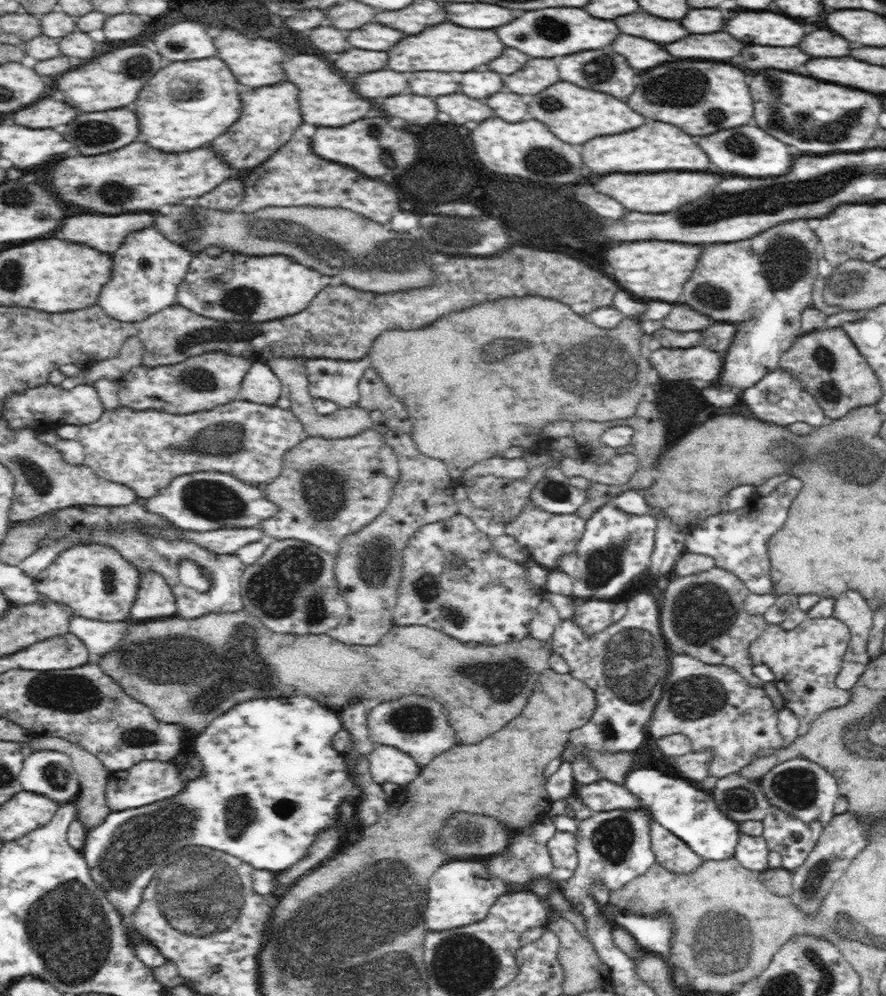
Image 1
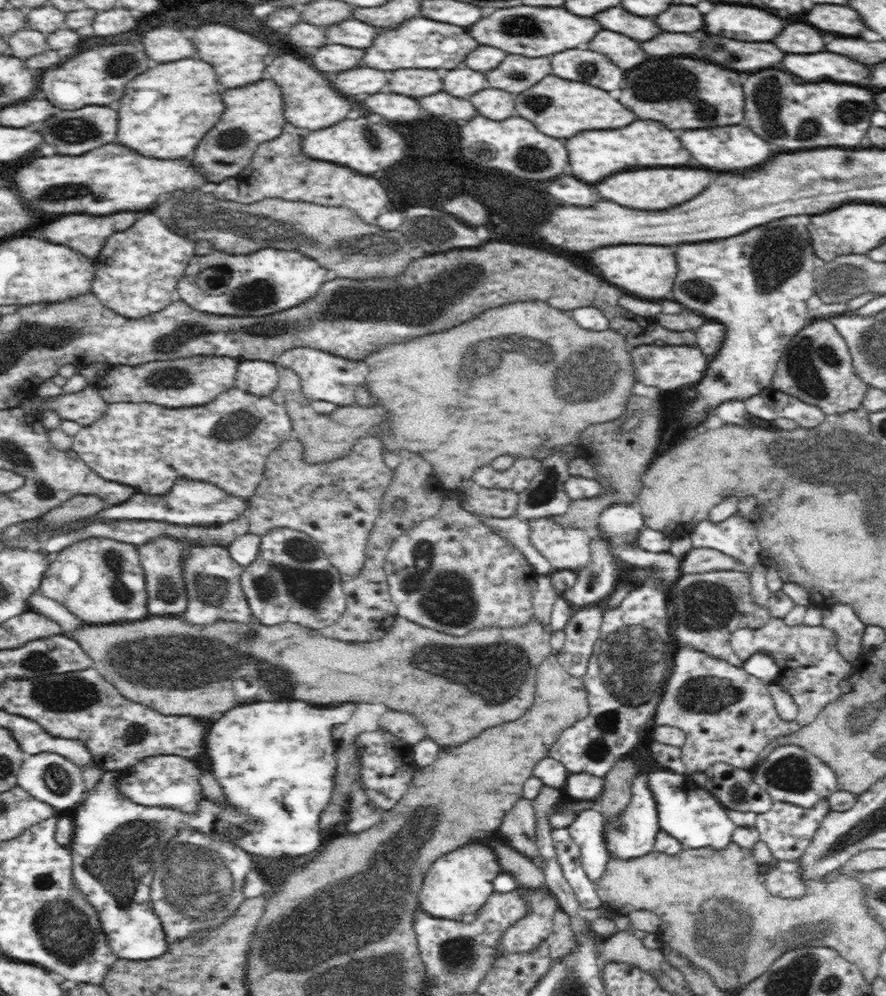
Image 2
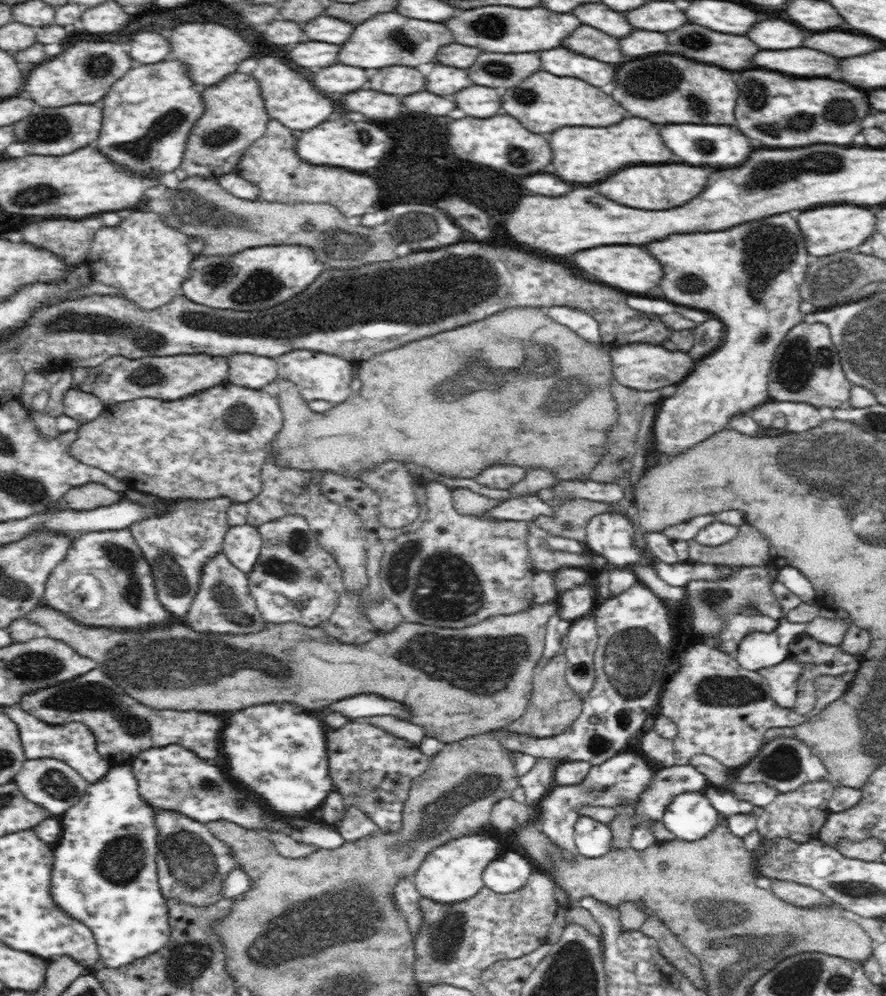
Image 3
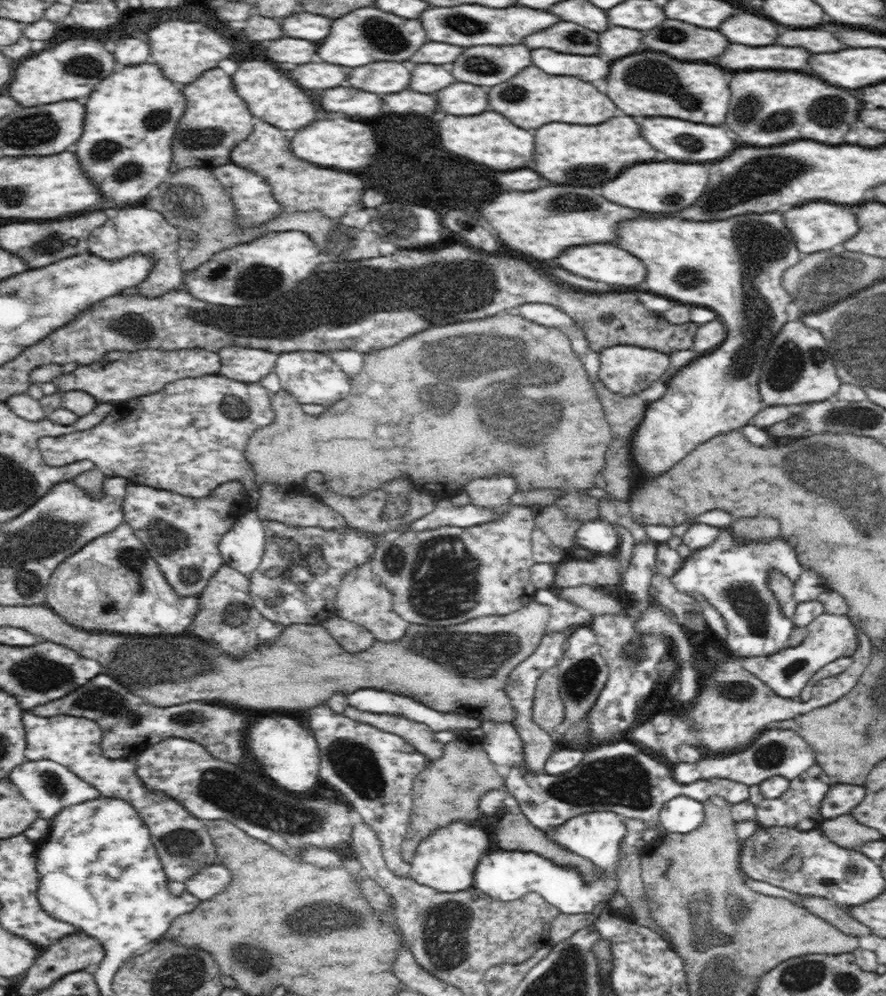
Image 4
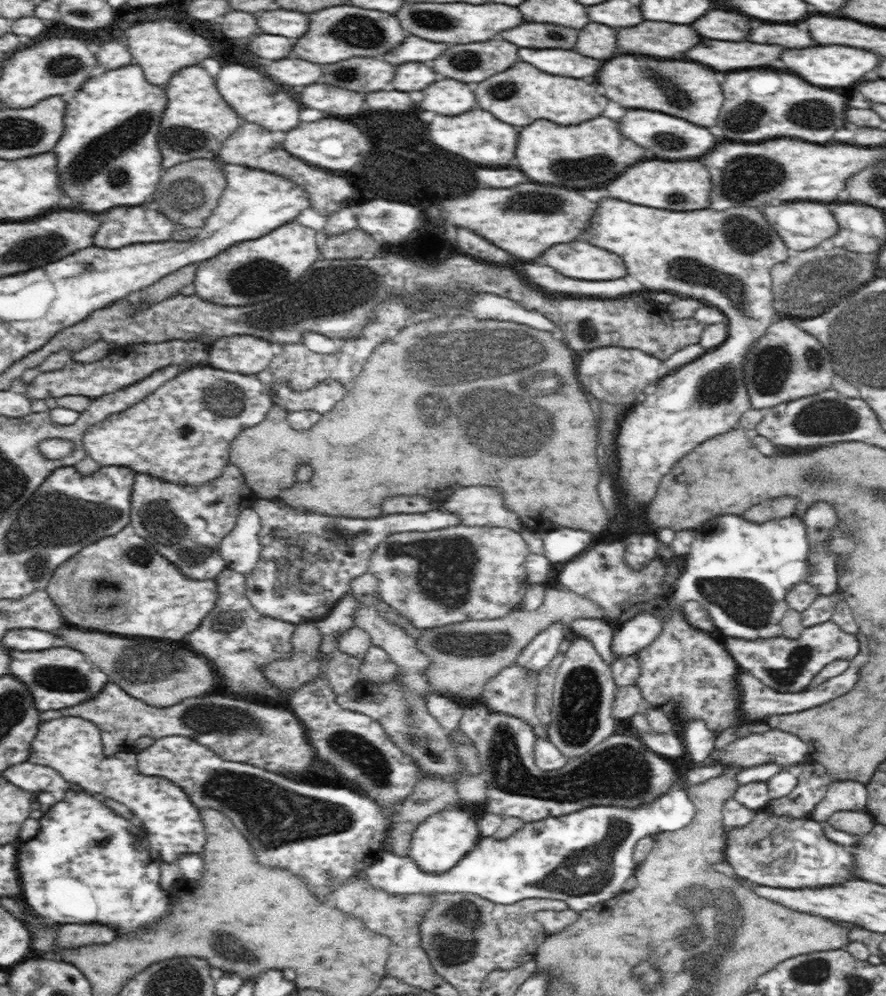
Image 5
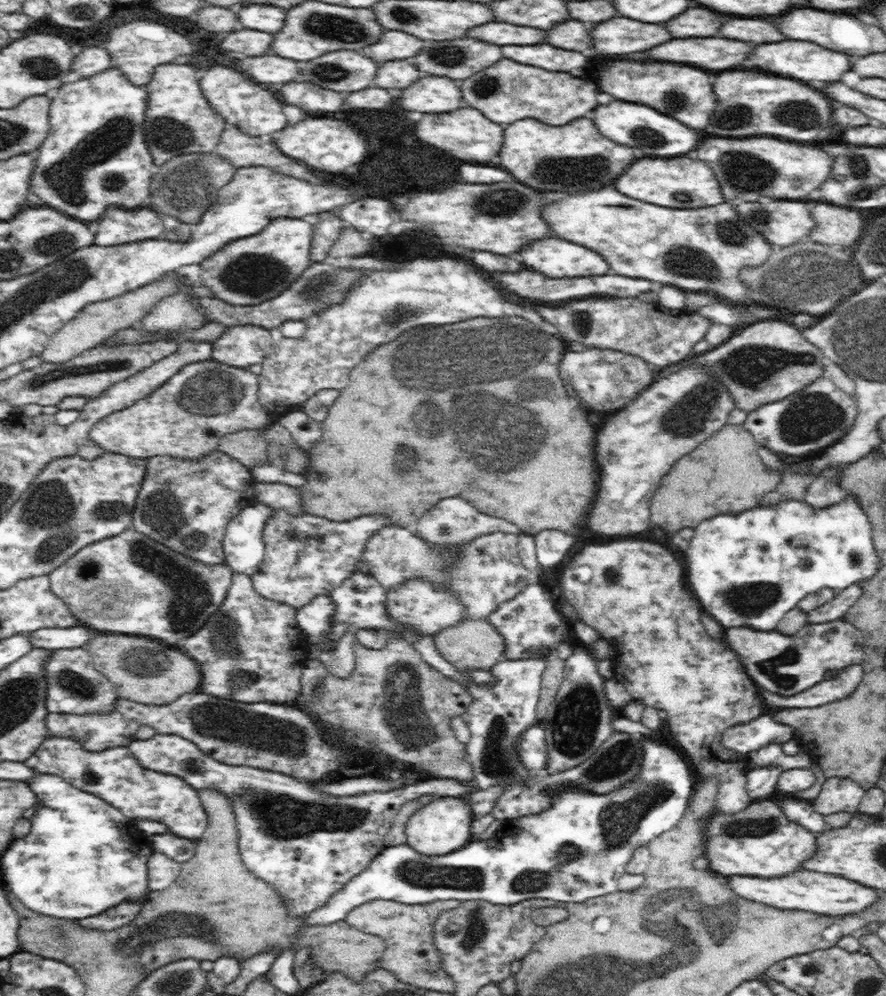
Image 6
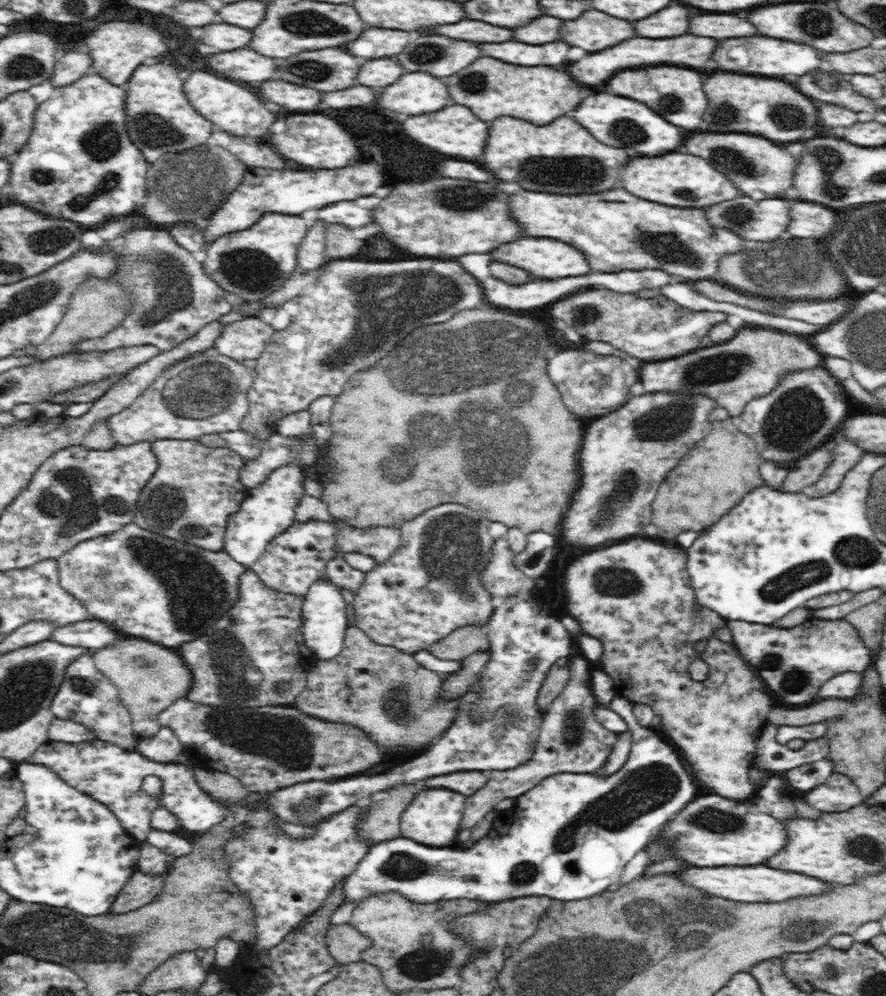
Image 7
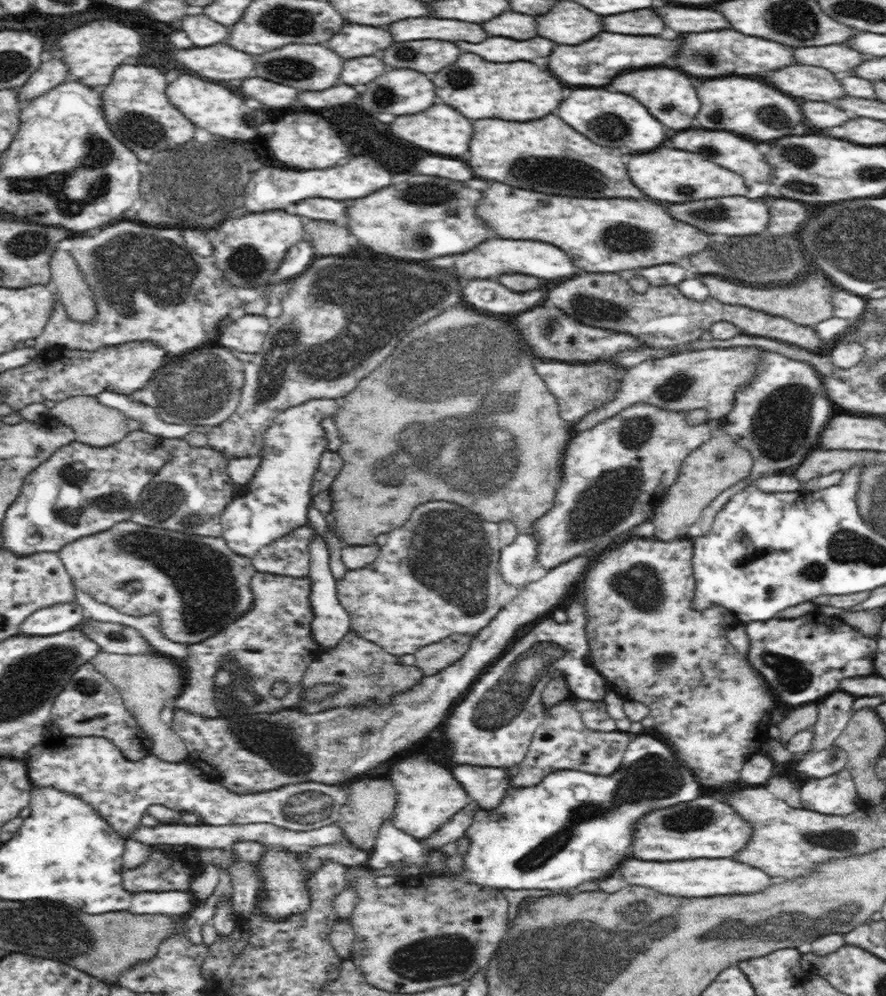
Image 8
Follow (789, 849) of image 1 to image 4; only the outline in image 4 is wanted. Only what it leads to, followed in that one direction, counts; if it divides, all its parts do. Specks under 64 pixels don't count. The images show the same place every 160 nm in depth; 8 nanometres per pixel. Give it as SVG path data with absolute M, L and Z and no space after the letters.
M812 766L793 778L790 781L790 788L775 799L764 798L756 784L749 786L749 798L756 807L754 819L761 826L790 826L798 830L819 828L824 822L824 817L820 815L820 807L832 784L820 766Z

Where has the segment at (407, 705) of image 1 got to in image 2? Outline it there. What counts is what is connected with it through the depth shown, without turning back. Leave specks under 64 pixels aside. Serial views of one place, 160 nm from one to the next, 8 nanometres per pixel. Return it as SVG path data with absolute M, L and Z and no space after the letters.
M390 710L379 718L379 724L379 728L391 732L396 738L403 740L405 744L413 746L426 738L426 731L420 726L420 722L407 712Z

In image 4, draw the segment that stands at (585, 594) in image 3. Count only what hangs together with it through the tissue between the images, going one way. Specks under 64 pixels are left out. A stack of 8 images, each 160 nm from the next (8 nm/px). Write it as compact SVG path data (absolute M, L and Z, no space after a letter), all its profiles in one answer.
M538 588L532 600L551 607L551 618L545 636L570 633L574 628L591 628L592 626L592 616L588 611L580 605L558 599L549 589Z

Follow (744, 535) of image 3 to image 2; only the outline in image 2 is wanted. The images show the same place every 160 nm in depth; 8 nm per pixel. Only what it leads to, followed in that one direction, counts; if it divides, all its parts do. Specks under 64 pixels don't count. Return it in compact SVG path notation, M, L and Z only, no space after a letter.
M692 548L681 561L681 572L702 574L717 570L742 570L733 556L712 548Z

